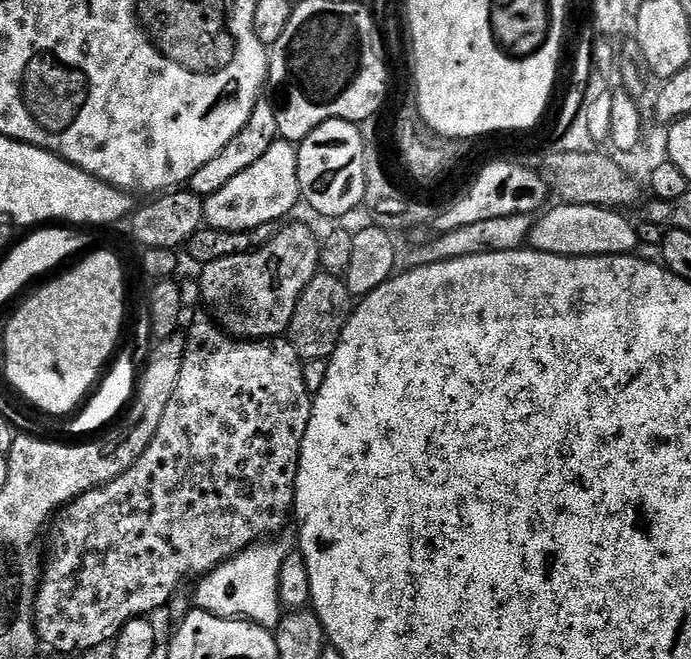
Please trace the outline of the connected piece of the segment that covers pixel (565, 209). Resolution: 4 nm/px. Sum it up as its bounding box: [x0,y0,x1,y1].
[530,203,637,256]

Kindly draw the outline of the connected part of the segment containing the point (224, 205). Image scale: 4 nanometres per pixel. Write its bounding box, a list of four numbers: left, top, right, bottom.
[204,138,301,231]

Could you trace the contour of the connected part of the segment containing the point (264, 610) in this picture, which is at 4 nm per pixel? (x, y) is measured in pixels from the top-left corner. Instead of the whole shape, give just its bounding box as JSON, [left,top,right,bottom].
[195,542,286,630]

